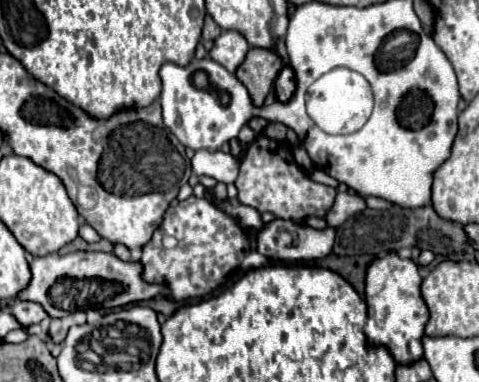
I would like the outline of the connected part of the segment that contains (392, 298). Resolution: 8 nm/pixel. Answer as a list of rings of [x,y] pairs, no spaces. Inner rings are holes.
[[[389,253],[383,259],[375,259],[367,269],[365,301],[369,307],[369,319],[365,325],[367,341],[387,347],[395,365],[411,365],[423,359],[423,329],[429,319],[427,305],[419,293],[421,275],[419,267],[411,259],[399,259]]]

